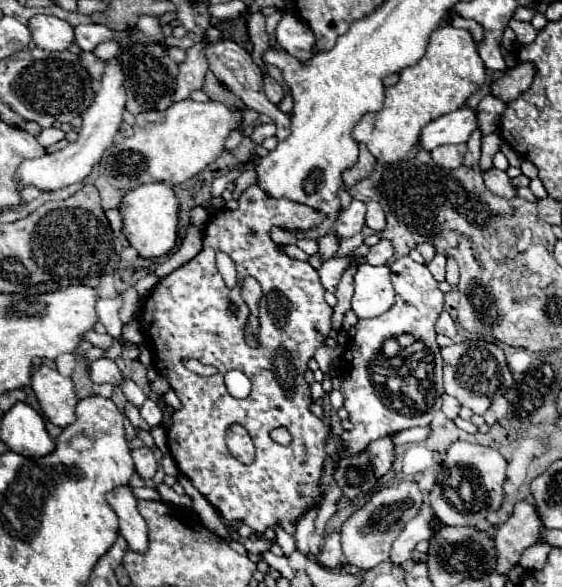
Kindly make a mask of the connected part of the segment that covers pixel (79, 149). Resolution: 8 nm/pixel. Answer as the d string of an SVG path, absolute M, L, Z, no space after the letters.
M116 58L106 62L104 68L104 76L98 84L96 96L90 104L90 108L84 112L82 116L82 126L78 130L78 140L70 142L66 148L54 152L54 154L46 154L42 158L34 158L34 160L26 160L20 168L18 168L18 182L20 188L24 186L38 186L42 190L60 190L64 186L76 184L80 180L84 180L90 170L100 162L104 150L112 144L118 126L122 122L122 112L124 112L124 104L126 104L126 92L124 92L124 74L120 70L120 64Z

